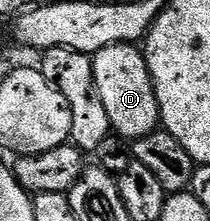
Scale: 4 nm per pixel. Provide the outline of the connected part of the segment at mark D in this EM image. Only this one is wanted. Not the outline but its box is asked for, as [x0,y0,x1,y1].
[94,43,161,141]

